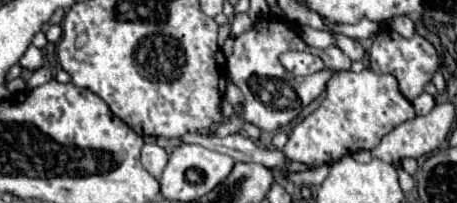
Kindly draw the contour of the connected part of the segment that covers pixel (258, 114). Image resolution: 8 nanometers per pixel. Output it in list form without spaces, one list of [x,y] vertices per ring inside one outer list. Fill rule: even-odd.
[[[278,20],[274,24],[274,28],[276,26],[278,26],[278,30],[270,30],[268,24],[258,22],[252,30],[244,32],[242,36],[236,38],[234,52],[232,52],[232,56],[228,56],[230,80],[244,94],[244,118],[248,122],[252,122],[254,126],[258,126],[260,130],[266,130],[266,132],[276,132],[282,126],[286,126],[288,122],[292,122],[302,112],[304,106],[308,106],[314,98],[318,98],[326,90],[328,80],[336,72],[346,72],[346,70],[350,70],[350,64],[352,64],[350,58],[338,46],[316,50],[316,48],[310,48],[302,40],[296,26],[292,26],[288,22],[282,22],[282,20]],[[288,50],[310,52],[310,54],[320,56],[324,60],[324,70],[320,70],[312,76],[294,76],[294,74],[290,74],[278,62],[278,56],[288,52]]]

